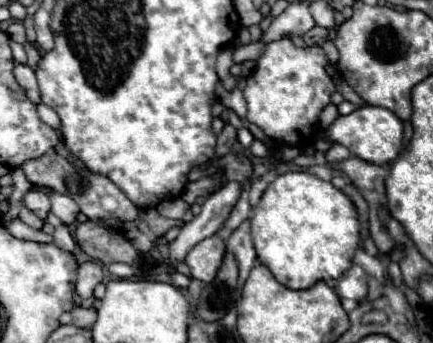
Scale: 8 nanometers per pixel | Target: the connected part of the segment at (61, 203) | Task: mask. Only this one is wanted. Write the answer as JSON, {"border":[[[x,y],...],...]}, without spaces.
{"border":[[[50,193],[50,201],[52,201],[52,213],[66,225],[76,221],[78,215],[78,205],[68,197],[68,195],[60,195],[60,193]]]}

